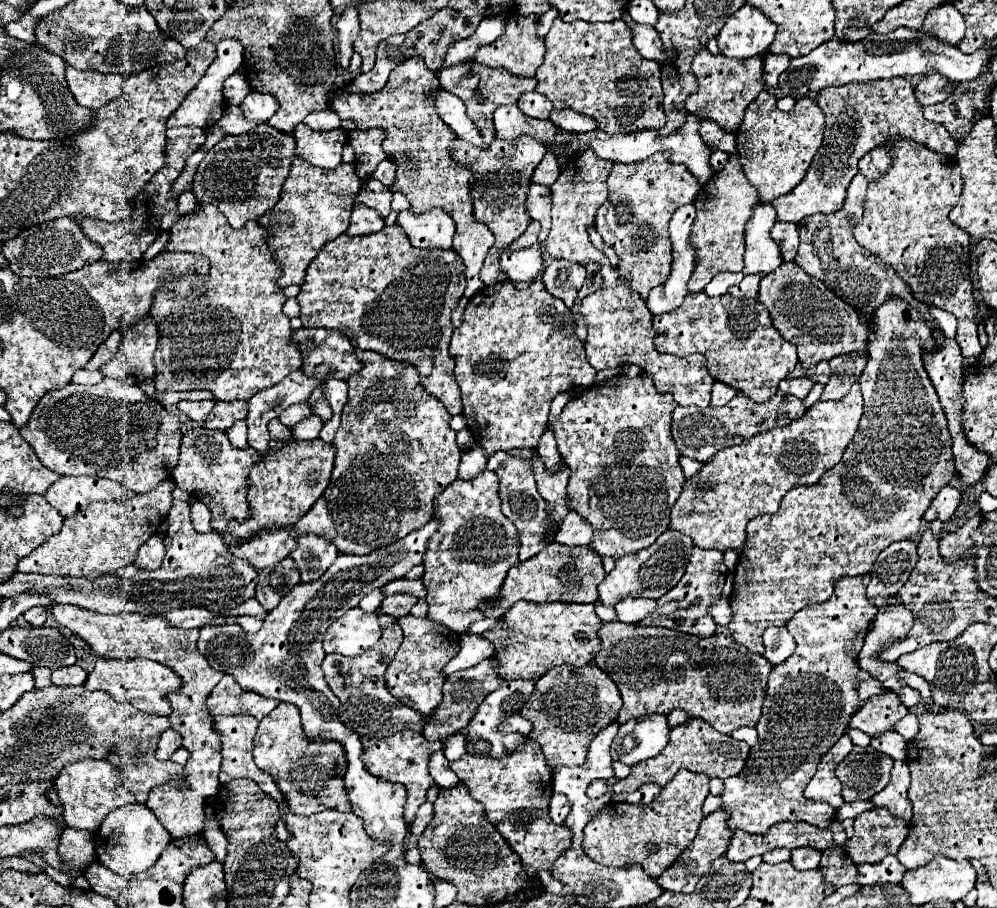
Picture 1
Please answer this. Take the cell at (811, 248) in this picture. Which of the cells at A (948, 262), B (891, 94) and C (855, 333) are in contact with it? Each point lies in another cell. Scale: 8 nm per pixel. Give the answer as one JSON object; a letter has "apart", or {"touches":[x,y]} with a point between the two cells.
{"A":{"touches":[880,257]},"B":{"touches":[845,195]},"C":{"touches":[828,287]}}

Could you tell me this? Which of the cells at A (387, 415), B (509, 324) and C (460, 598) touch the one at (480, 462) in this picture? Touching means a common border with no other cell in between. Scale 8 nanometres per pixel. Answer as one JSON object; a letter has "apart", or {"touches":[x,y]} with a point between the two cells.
{"A":{"touches":[458,465]},"B":{"touches":[481,449]},"C":{"touches":[471,477]}}

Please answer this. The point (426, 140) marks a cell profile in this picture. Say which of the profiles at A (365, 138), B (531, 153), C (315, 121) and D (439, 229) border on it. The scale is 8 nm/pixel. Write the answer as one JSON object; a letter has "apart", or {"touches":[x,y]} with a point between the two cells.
{"A":{"touches":[382,140]},"B":{"touches":[472,208]},"C":{"touches":[335,112]},"D":{"touches":[445,214]}}

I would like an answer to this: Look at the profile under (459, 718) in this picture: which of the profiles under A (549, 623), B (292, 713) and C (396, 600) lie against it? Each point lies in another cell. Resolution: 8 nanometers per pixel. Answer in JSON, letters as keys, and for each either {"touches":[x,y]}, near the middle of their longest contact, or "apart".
{"A":{"touches":[495,671]},"B":"apart","C":"apart"}

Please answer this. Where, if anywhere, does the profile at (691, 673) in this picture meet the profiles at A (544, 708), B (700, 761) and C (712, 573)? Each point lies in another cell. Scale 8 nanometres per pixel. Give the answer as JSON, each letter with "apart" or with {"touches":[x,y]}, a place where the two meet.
{"A":{"touches":[614,683]},"B":{"touches":[710,725]},"C":{"touches":[677,629]}}

